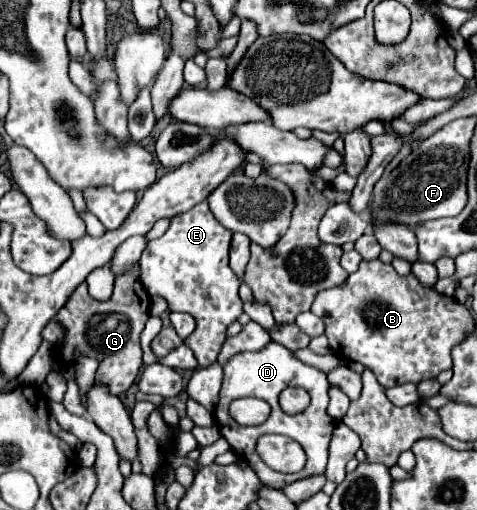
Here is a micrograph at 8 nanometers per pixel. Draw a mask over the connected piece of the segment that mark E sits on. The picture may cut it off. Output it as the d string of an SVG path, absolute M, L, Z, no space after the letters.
M204 201L176 215L168 231L152 239L140 257L140 277L148 295L166 297L170 311L186 311L196 319L196 329L184 343L194 351L200 367L208 367L216 361L228 325L242 315L242 301L238 297L242 281L228 265L230 241L232 233L214 219L208 201Z

